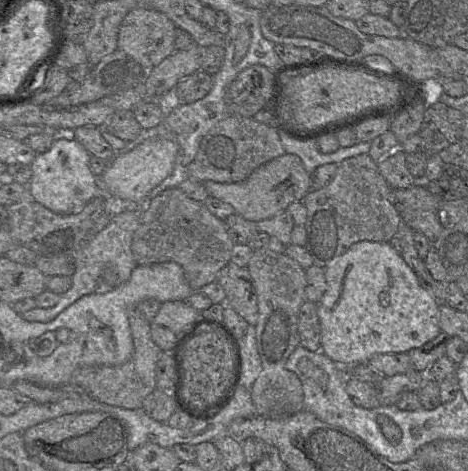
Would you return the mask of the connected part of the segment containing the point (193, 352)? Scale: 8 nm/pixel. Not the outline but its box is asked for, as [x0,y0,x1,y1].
[179,325,234,413]

